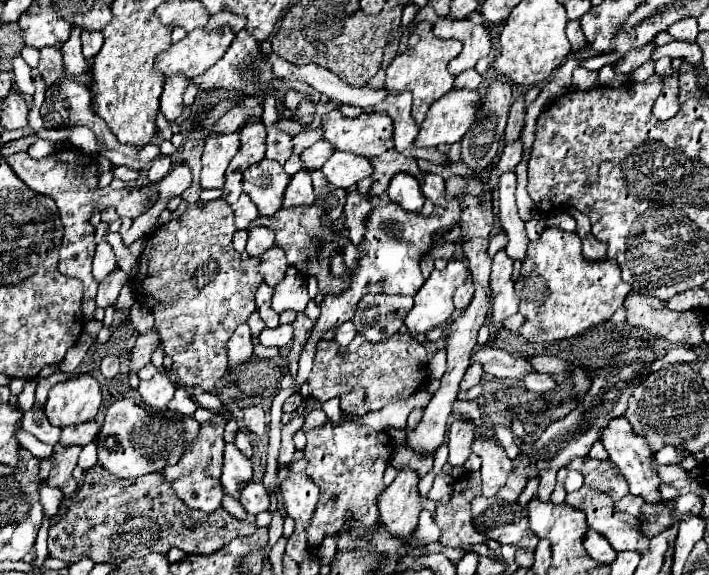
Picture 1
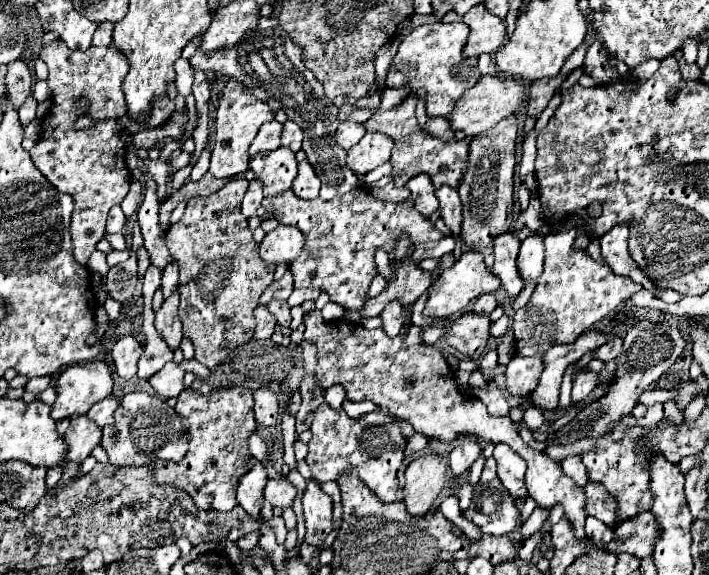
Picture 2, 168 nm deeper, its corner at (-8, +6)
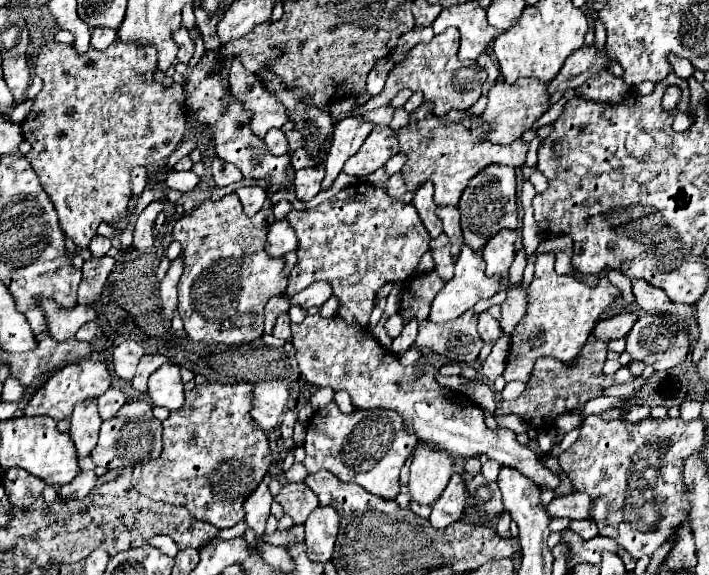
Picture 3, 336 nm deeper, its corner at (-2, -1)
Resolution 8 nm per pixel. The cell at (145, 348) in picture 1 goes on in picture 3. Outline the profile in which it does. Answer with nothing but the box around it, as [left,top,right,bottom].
[159,258,183,320]

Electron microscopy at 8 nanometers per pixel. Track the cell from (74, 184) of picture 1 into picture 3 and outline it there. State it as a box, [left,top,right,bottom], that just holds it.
[21,40,185,250]

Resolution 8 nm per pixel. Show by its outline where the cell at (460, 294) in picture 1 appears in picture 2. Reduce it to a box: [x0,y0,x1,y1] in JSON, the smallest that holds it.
[473,293,497,315]

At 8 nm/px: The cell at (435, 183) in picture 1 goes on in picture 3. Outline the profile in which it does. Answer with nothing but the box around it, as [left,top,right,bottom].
[435,206,463,258]

